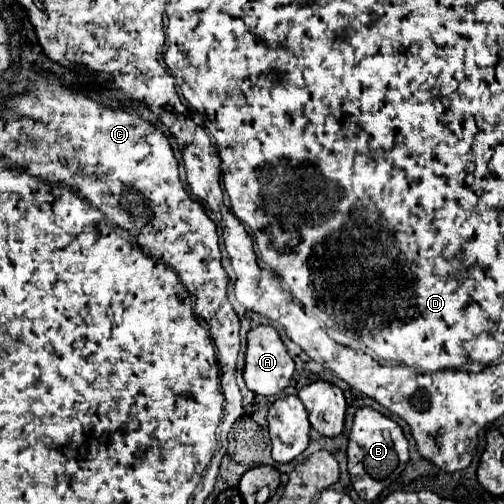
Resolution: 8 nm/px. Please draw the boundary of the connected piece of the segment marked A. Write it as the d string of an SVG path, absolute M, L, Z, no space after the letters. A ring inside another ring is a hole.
M260 325L248 331L248 349L246 349L246 361L244 361L244 381L250 391L270 397L284 391L290 383L290 377L294 373L294 361L290 359L278 331L270 325Z

